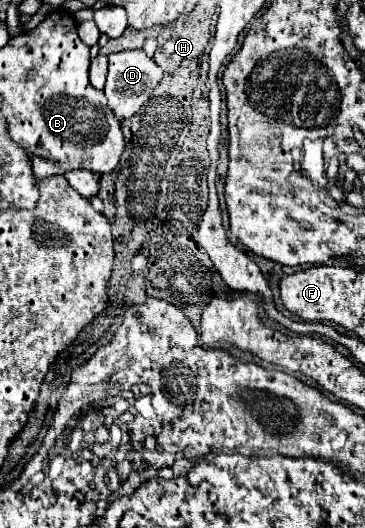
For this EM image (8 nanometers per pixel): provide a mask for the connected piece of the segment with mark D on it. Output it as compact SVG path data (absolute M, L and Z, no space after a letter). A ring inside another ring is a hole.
M143 49L121 51L109 55L109 75L105 85L105 95L109 99L109 109L119 121L131 119L153 95L153 89L163 79L163 71L155 71L155 61L145 55Z

